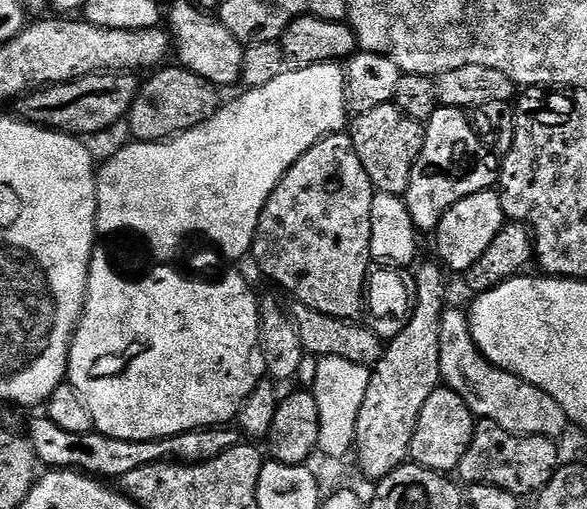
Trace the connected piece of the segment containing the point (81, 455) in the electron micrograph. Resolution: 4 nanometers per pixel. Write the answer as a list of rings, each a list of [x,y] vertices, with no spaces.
[[[39,415],[28,423],[25,436],[35,452],[36,462],[51,471],[70,469],[76,473],[86,473],[96,479],[122,479],[129,471],[137,471],[137,467],[152,465],[158,461],[170,461],[181,465],[200,465],[209,459],[217,459],[217,455],[225,455],[233,447],[241,444],[238,428],[231,425],[214,425],[212,429],[194,429],[181,435],[162,437],[156,441],[130,441],[129,439],[113,439],[98,431],[73,435],[73,431],[65,431],[53,423],[46,415]]]

